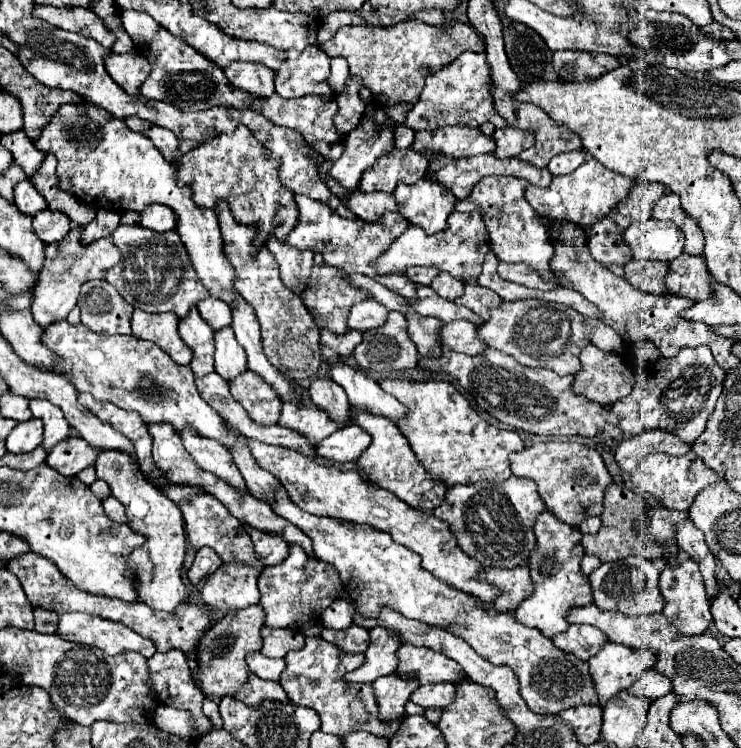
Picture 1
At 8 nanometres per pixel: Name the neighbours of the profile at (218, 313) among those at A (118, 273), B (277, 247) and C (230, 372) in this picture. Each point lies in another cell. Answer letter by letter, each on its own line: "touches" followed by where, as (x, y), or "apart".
A: touches (201, 299)
B: apart
C: touches (222, 327)

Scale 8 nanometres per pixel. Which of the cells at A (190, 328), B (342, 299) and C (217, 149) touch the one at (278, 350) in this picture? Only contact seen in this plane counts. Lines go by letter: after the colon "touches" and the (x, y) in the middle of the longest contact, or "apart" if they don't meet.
A: apart
B: touches (309, 311)
C: touches (241, 223)

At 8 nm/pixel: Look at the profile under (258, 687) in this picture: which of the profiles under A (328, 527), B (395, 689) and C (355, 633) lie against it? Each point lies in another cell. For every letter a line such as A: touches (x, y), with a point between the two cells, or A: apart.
A: apart
B: apart
C: apart

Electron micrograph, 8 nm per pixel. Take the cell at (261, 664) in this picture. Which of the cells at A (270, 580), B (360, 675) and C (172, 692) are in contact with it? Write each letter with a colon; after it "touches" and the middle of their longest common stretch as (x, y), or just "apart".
A: apart
B: apart
C: apart

